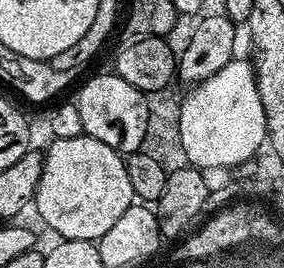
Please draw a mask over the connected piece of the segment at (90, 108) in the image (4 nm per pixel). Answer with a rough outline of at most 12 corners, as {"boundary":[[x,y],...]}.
{"boundary":[[96,75],[74,96],[84,134],[121,153],[146,137],[148,95]]}

